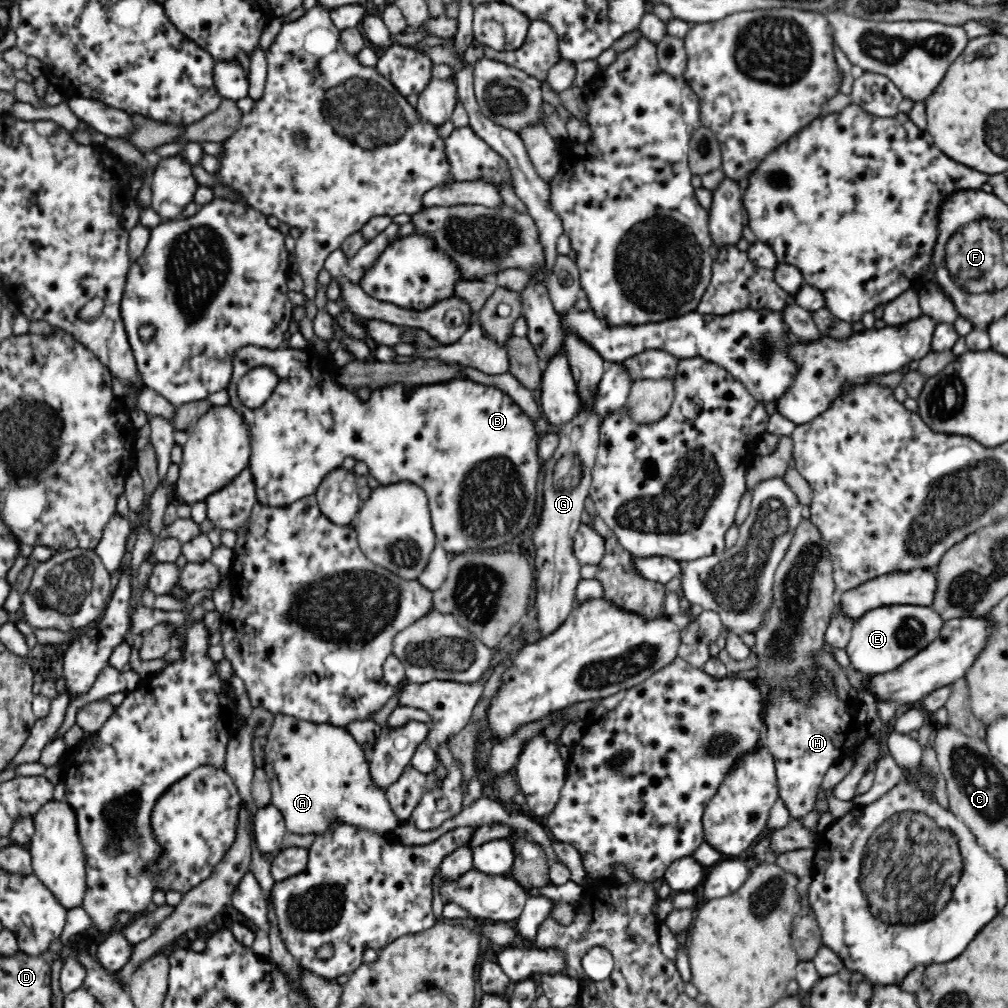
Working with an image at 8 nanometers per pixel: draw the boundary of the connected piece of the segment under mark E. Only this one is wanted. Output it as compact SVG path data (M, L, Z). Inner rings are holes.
M901 604L874 608L855 619L845 648L851 666L864 675L893 671L941 635L944 619L932 607Z

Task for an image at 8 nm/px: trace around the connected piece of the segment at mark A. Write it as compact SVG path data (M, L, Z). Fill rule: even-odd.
M278 714L273 716L267 739L268 743L263 748L265 754L262 770L271 788L271 804L282 813L287 832L300 836L314 834L317 837L334 825L346 824L383 835L398 826L398 819L386 799L385 790L378 789L371 781L368 758L346 728L329 722L310 722Z

